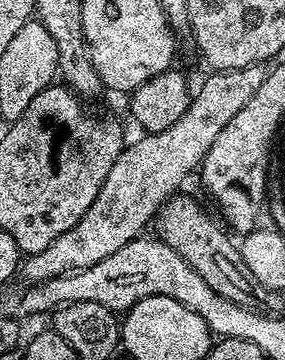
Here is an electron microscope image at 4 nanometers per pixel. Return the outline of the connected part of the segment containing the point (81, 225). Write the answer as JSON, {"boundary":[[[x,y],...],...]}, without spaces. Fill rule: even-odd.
{"boundary":[[[251,64],[238,70],[213,71],[208,74],[212,76],[206,77],[201,82],[200,89],[195,89],[184,117],[178,122],[174,122],[174,126],[170,126],[170,130],[162,130],[158,133],[150,132],[141,135],[141,140],[136,140],[133,144],[131,141],[114,162],[114,166],[110,166],[110,174],[106,174],[106,182],[102,182],[102,190],[98,190],[98,198],[94,198],[94,202],[90,202],[90,210],[86,210],[86,214],[82,214],[82,218],[78,218],[78,222],[74,226],[70,226],[70,230],[66,230],[66,234],[54,238],[50,247],[29,255],[23,261],[22,272],[29,276],[27,279],[31,283],[41,284],[43,280],[65,276],[68,272],[86,270],[86,266],[94,266],[94,262],[102,262],[102,258],[110,258],[110,254],[114,254],[114,250],[122,250],[122,246],[137,239],[143,233],[140,231],[147,224],[149,227],[153,223],[161,205],[177,193],[181,187],[179,184],[192,171],[193,175],[203,165],[204,155],[208,153],[210,146],[214,146],[214,138],[218,138],[218,134],[222,134],[226,122],[230,122],[230,118],[234,118],[234,114],[238,114],[238,110],[242,110],[242,106],[246,106],[246,102],[250,102],[250,98],[254,98],[254,93],[257,92],[258,86],[262,86],[268,73],[269,69],[264,64]]]}

